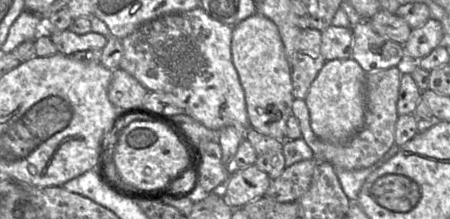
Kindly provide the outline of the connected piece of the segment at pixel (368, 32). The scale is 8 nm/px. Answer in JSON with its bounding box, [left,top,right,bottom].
[352,20,406,72]

